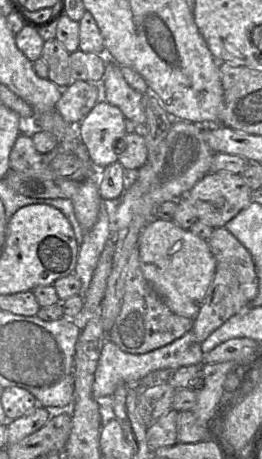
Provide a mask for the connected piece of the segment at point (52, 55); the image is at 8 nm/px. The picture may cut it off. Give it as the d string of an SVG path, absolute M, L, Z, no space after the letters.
M56 38L44 42L41 59L48 66L48 79L59 88L65 88L73 82L70 73L70 53Z

